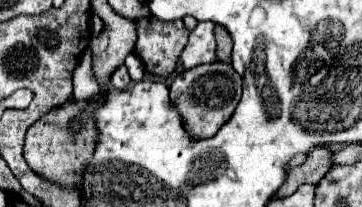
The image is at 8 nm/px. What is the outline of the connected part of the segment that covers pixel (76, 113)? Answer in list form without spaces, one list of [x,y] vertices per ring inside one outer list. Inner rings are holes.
[[[69,100],[69,104],[63,104],[61,108],[49,112],[43,116],[37,124],[33,124],[31,132],[27,132],[25,140],[25,160],[27,164],[47,180],[55,180],[59,184],[65,184],[65,188],[75,186],[81,190],[81,172],[83,162],[91,158],[91,152],[95,148],[95,136],[97,128],[93,122],[93,112],[97,104],[91,102],[75,102]]]

